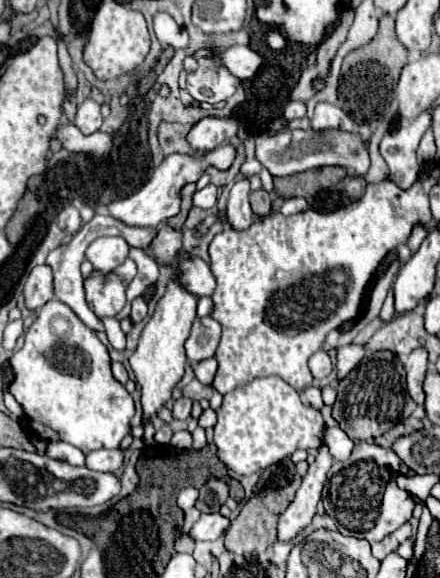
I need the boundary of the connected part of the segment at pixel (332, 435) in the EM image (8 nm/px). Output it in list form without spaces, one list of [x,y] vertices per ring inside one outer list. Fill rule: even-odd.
[[[280,377],[254,379],[252,383],[226,393],[222,407],[218,409],[214,443],[218,447],[218,457],[240,475],[262,471],[284,457],[290,457],[296,449],[308,451],[324,445],[336,461],[344,461],[354,447],[340,427],[326,427],[318,409],[304,407],[296,389]]]

